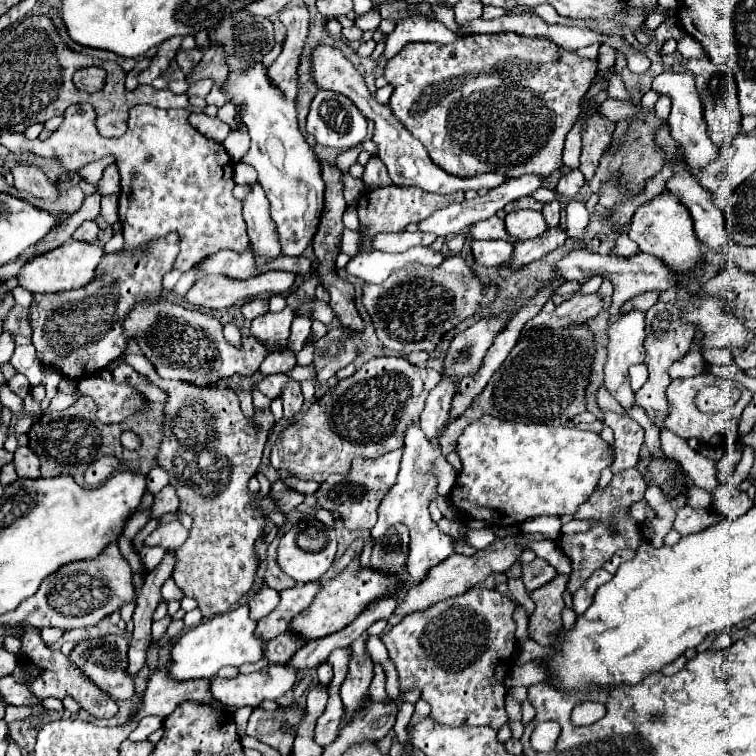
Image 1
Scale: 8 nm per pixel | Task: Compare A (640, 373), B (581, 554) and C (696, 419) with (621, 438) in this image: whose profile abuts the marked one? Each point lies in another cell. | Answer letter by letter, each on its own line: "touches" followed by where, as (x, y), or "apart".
A: apart
B: touches (624, 469)
C: apart

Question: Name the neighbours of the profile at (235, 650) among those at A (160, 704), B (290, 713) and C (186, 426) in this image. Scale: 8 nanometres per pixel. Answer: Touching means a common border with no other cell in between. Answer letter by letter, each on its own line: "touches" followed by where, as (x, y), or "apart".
A: touches (182, 680)
B: apart
C: touches (220, 613)

